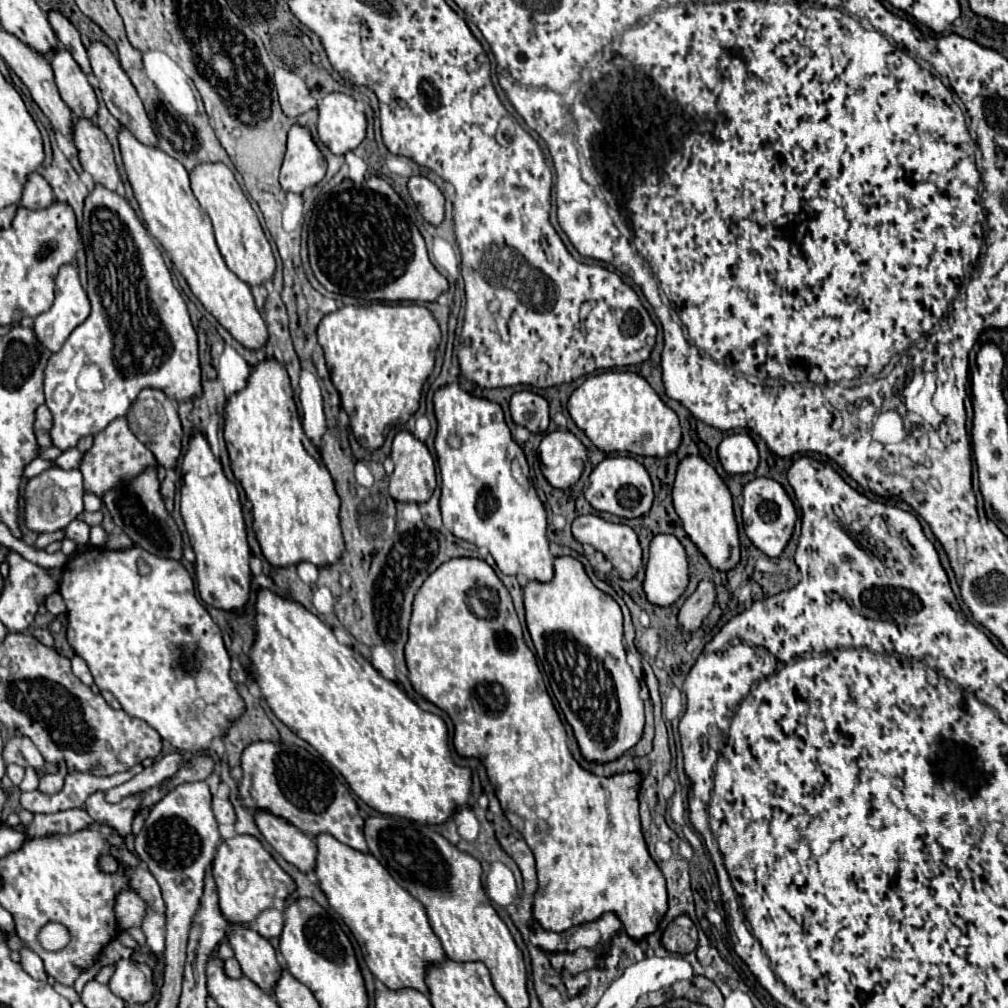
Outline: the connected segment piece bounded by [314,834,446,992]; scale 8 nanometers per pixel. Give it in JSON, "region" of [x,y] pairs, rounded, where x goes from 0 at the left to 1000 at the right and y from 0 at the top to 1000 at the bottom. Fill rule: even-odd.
{"region":[[[315,827],[312,833],[315,841],[312,859],[315,879],[351,927],[367,964],[381,978],[415,978],[415,982],[425,984],[421,958],[438,954],[442,948],[435,929],[425,917],[421,899],[409,891],[369,847],[351,843],[327,827]]]}

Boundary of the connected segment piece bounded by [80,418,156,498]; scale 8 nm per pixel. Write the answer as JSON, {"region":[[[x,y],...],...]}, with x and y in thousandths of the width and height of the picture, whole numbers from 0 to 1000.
{"region":[[[115,415],[105,427],[93,433],[93,442],[83,450],[83,456],[79,460],[83,486],[101,494],[103,488],[111,486],[119,476],[133,474],[133,470],[139,470],[145,462],[155,462],[153,450],[149,450],[149,446],[129,429],[125,415]]]}

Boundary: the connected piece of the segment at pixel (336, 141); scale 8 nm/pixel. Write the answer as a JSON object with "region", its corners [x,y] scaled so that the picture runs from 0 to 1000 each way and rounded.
{"region":[[[325,93],[315,103],[315,135],[329,153],[351,149],[363,135],[363,115],[345,93]]]}

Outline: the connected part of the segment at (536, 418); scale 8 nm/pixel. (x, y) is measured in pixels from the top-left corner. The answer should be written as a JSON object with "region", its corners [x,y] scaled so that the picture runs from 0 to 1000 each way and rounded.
{"region":[[[524,387],[512,389],[506,397],[510,421],[524,425],[528,431],[538,431],[544,425],[544,399]]]}

